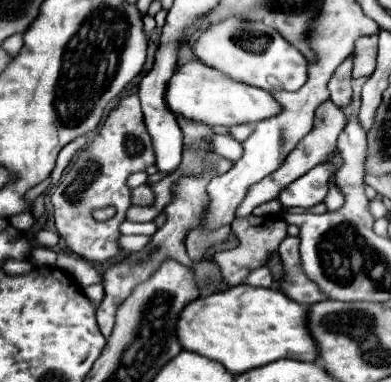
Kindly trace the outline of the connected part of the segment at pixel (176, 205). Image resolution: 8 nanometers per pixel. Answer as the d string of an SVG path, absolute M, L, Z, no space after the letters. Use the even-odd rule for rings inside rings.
M209 166L209 170L207 170L205 174L201 174L201 176L181 176L181 178L175 182L173 190L171 190L173 200L171 200L171 204L167 204L167 208L165 208L165 216L167 216L165 224L163 224L161 228L157 228L157 232L151 236L149 244L147 244L143 250L131 252L131 254L129 254L127 258L123 258L121 262L111 264L109 270L103 274L103 278L105 278L105 282L103 282L103 286L105 286L105 298L103 298L103 302L99 304L99 308L97 308L97 324L99 324L99 330L103 332L105 338L107 338L107 336L111 334L111 330L113 330L115 312L117 312L117 308L121 306L121 302L133 292L135 284L141 284L143 280L147 280L147 278L159 268L159 264L163 264L163 260L169 260L169 258L171 258L171 260L179 260L179 262L191 266L191 270L195 270L195 282L197 282L199 286L205 284L205 282L203 282L203 274L207 274L207 272L211 270L211 262L201 262L201 264L191 262L189 256L187 256L187 250L185 250L183 240L187 238L187 232L191 232L191 228L195 228L195 224L199 224L199 216L203 216L203 212L205 212L205 208L207 208L207 204L209 204L207 184L211 182L213 176L215 176L215 166Z

